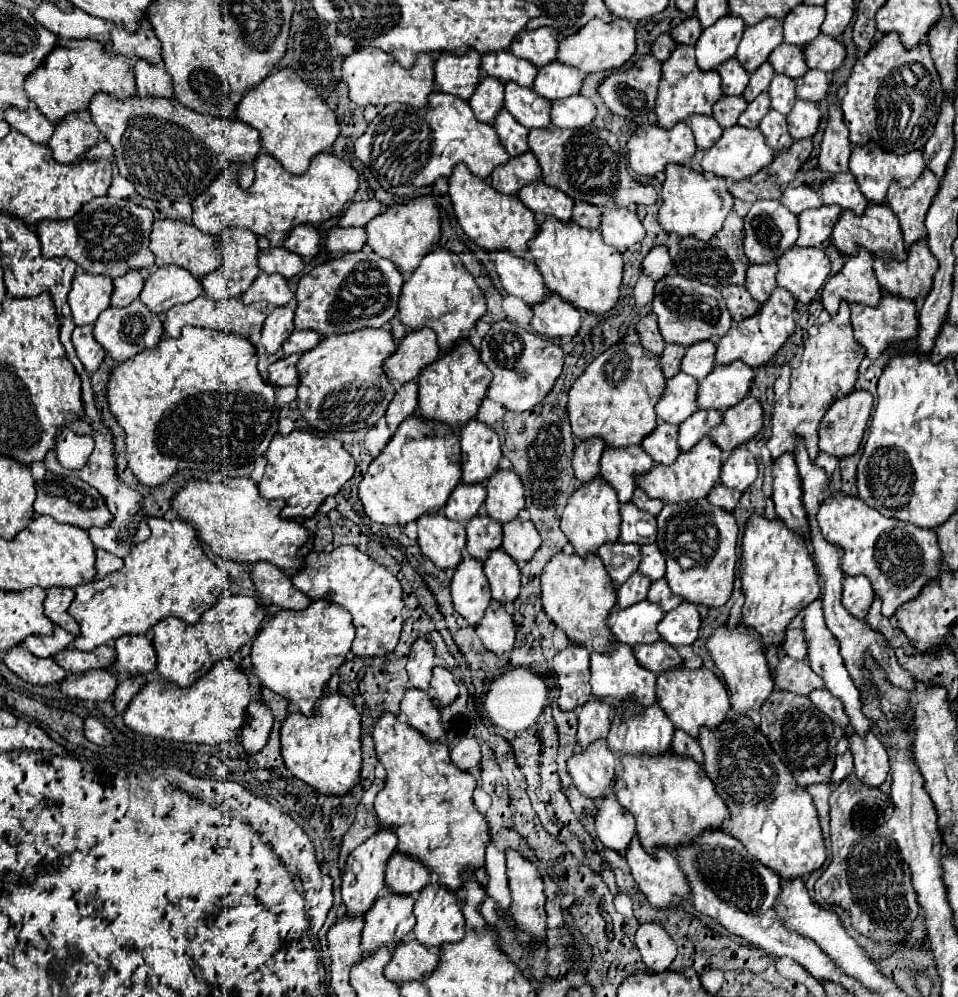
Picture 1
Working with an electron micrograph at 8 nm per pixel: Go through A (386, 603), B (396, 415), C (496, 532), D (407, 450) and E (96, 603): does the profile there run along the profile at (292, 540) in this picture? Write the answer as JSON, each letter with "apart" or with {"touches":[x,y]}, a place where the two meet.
{"A":{"touches":[303,564]},"B":"apart","C":"apart","D":"apart","E":{"touches":[194,527]}}

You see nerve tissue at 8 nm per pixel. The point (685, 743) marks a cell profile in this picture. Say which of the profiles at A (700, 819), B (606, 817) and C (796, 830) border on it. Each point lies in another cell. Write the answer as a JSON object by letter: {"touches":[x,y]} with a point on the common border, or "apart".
{"A":{"touches":[687,757]},"B":"apart","C":{"touches":[702,751]}}

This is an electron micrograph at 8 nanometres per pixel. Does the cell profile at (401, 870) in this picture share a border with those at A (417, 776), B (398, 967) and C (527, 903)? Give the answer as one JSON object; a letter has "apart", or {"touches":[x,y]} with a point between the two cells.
{"A":{"touches":[416,860]},"B":"apart","C":"apart"}

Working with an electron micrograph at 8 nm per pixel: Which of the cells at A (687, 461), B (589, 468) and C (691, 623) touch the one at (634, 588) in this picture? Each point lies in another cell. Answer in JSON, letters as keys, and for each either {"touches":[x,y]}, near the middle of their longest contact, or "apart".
{"A":"apart","B":"apart","C":"apart"}

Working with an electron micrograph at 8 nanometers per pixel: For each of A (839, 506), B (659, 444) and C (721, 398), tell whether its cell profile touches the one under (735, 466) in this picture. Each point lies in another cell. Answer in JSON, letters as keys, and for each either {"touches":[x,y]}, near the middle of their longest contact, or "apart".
{"A":"apart","B":"apart","C":"apart"}

